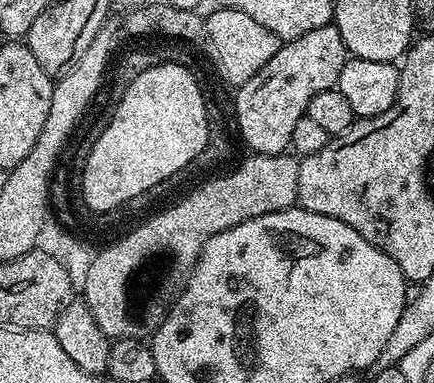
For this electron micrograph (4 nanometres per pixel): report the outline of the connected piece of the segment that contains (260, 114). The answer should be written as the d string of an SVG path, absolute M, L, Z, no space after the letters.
M334 24L313 28L313 32L305 32L305 36L284 41L277 56L273 56L261 72L238 87L233 122L246 135L242 141L251 142L256 154L284 153L291 145L297 120L307 113L309 100L313 100L317 92L338 87L341 68L345 68L348 57L345 40L341 40L341 32L337 32Z

